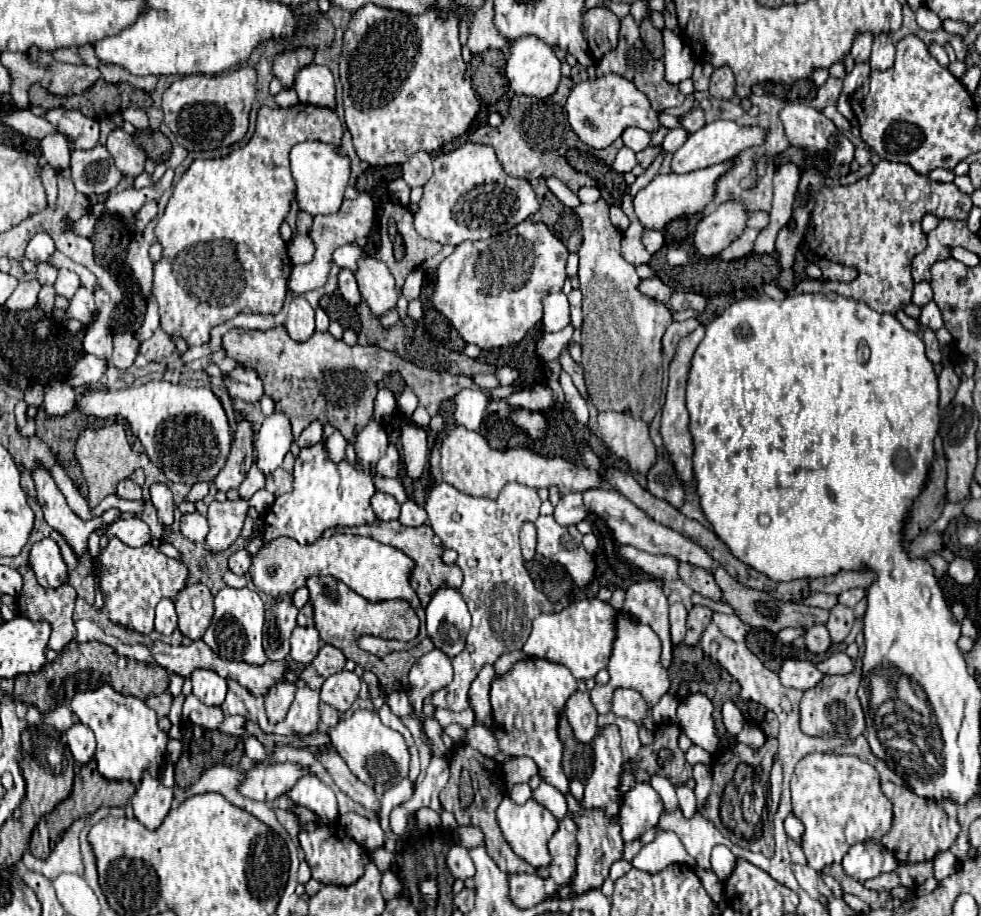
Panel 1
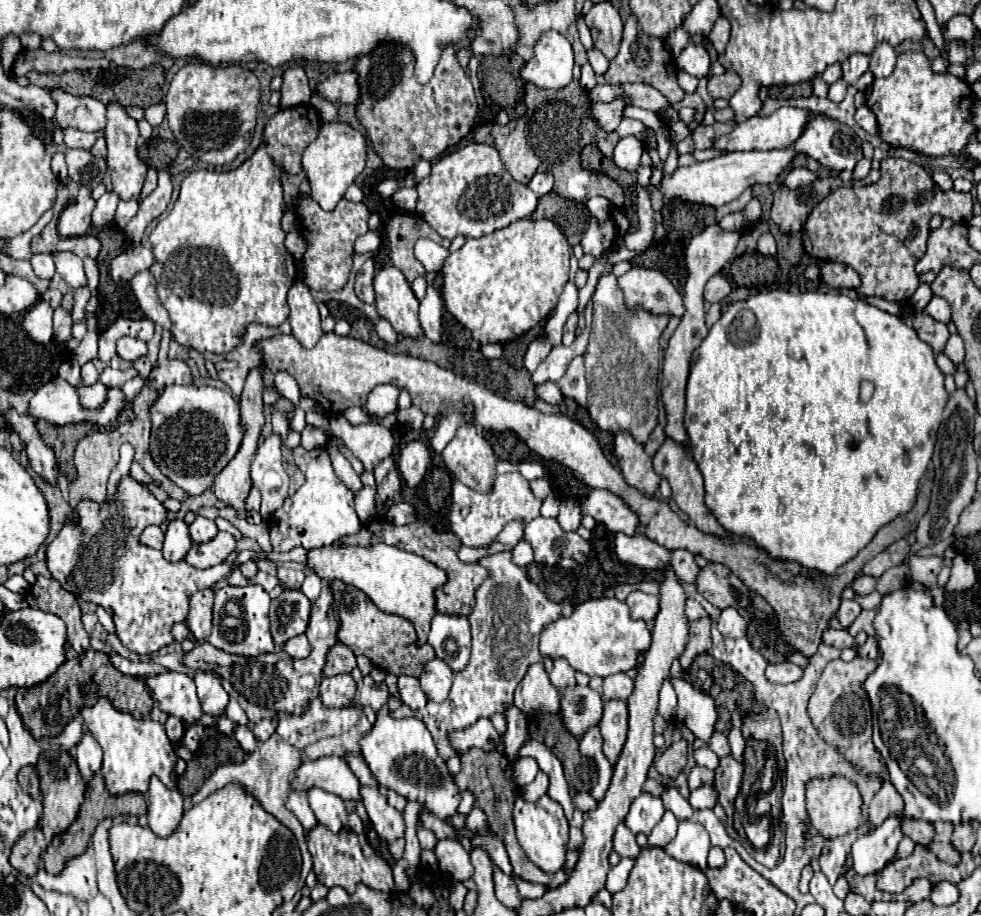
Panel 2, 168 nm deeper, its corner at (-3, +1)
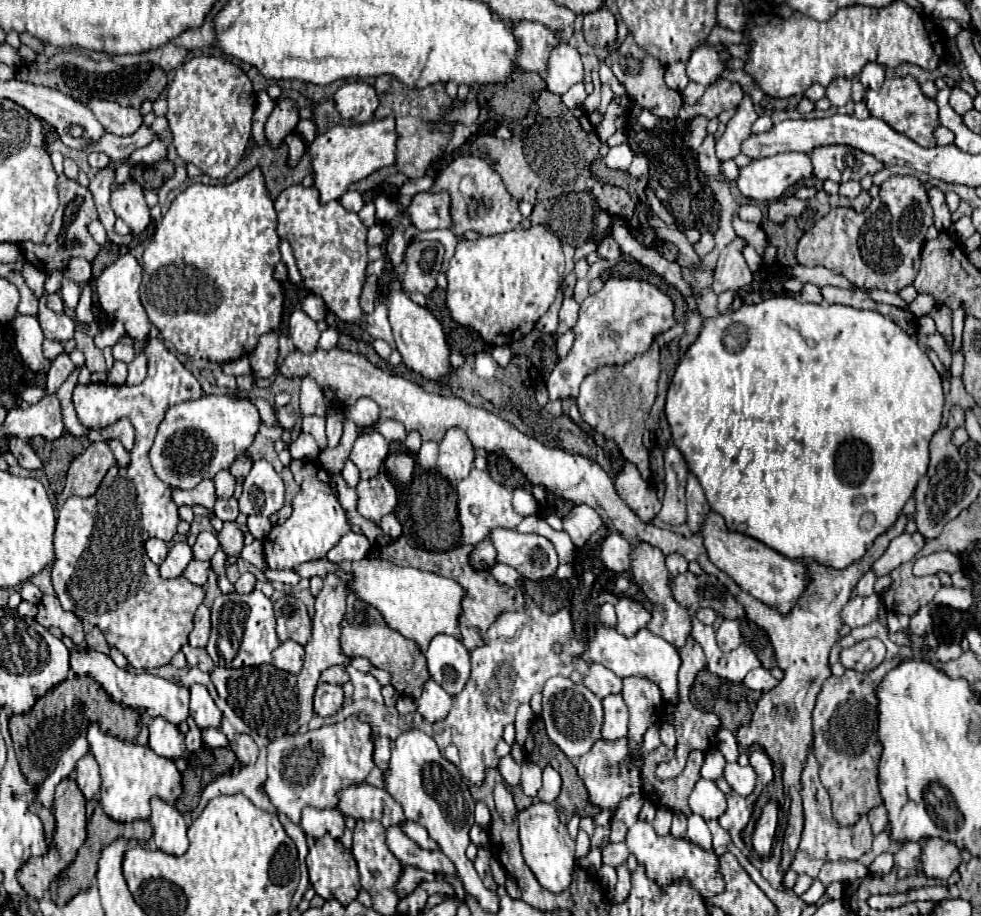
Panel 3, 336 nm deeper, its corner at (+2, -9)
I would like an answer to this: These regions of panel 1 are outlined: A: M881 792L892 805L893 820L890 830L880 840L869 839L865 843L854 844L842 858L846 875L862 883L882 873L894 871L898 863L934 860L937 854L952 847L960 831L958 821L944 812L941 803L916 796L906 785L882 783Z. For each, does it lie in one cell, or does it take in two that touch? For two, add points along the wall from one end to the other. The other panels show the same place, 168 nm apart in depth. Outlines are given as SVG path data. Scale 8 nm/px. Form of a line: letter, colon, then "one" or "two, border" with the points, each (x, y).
A: two, border (880, 840), (879, 842), (889, 850), (898, 862)

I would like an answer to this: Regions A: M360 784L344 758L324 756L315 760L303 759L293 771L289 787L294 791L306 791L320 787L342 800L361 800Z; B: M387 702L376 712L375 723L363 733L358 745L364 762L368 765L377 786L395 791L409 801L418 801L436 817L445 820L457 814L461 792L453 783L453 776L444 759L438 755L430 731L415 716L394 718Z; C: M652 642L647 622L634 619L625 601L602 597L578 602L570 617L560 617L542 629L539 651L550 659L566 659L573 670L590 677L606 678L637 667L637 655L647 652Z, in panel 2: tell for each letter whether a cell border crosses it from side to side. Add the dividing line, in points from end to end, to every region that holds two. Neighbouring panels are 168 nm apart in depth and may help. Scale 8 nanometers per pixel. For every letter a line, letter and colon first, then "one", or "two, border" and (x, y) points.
A: one
B: one
C: one

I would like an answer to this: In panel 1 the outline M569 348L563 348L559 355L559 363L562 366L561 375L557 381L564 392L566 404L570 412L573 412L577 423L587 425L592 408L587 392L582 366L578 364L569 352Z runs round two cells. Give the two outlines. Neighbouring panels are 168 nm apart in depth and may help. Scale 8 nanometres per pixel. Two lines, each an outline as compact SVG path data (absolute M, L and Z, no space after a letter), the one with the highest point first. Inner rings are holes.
M568 347L563 348L559 355L559 363L562 366L562 371L567 372L567 374L571 376L573 383L575 383L575 387L579 389L579 393L583 395L583 398L585 398L585 401L589 404L589 393L587 392L582 366L573 360L569 350Z
M562 371L561 375L558 376L557 381L561 385L561 389L564 392L566 404L570 412L573 412L577 423L587 425L590 414L592 414L591 405L585 401L583 395L579 393L579 389L575 387L573 379L567 374L567 372Z

